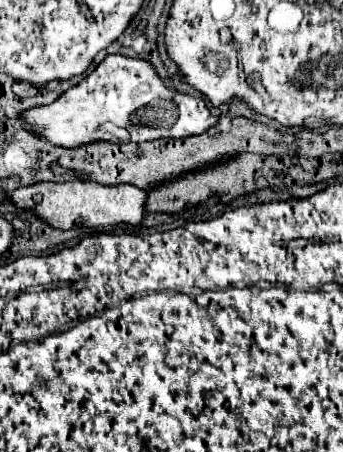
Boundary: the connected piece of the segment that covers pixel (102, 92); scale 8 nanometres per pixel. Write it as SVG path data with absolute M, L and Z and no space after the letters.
M123 54L107 56L97 72L63 92L55 102L21 114L31 128L47 142L77 148L87 142L145 142L157 138L185 138L203 134L219 124L201 98L183 94L163 82L153 64Z

